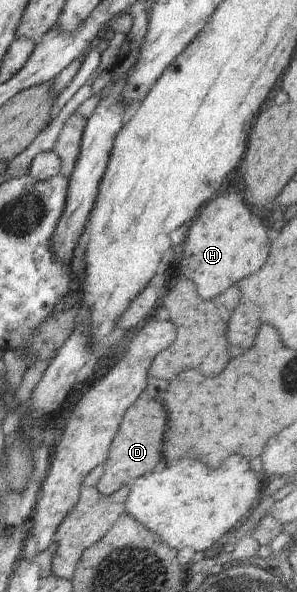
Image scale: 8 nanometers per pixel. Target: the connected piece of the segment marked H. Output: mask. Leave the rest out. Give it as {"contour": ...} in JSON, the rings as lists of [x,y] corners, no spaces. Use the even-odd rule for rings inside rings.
{"contour":[[[219,192],[187,226],[179,269],[193,281],[196,292],[204,300],[217,297],[238,281],[257,273],[265,265],[273,242],[267,235],[267,226],[235,192]]]}

